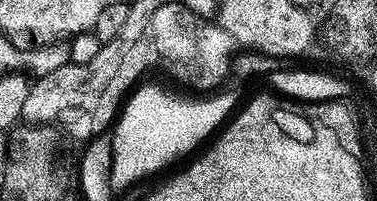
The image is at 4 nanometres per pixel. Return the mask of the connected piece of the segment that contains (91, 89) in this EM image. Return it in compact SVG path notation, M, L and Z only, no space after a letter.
M106 41L101 44L98 55L90 59L90 63L69 63L47 70L42 75L44 77L31 84L23 120L45 127L61 125L70 136L83 139L103 134L117 120L122 102L137 84L132 77L116 77L116 61L120 61L120 57L116 57L116 45Z

